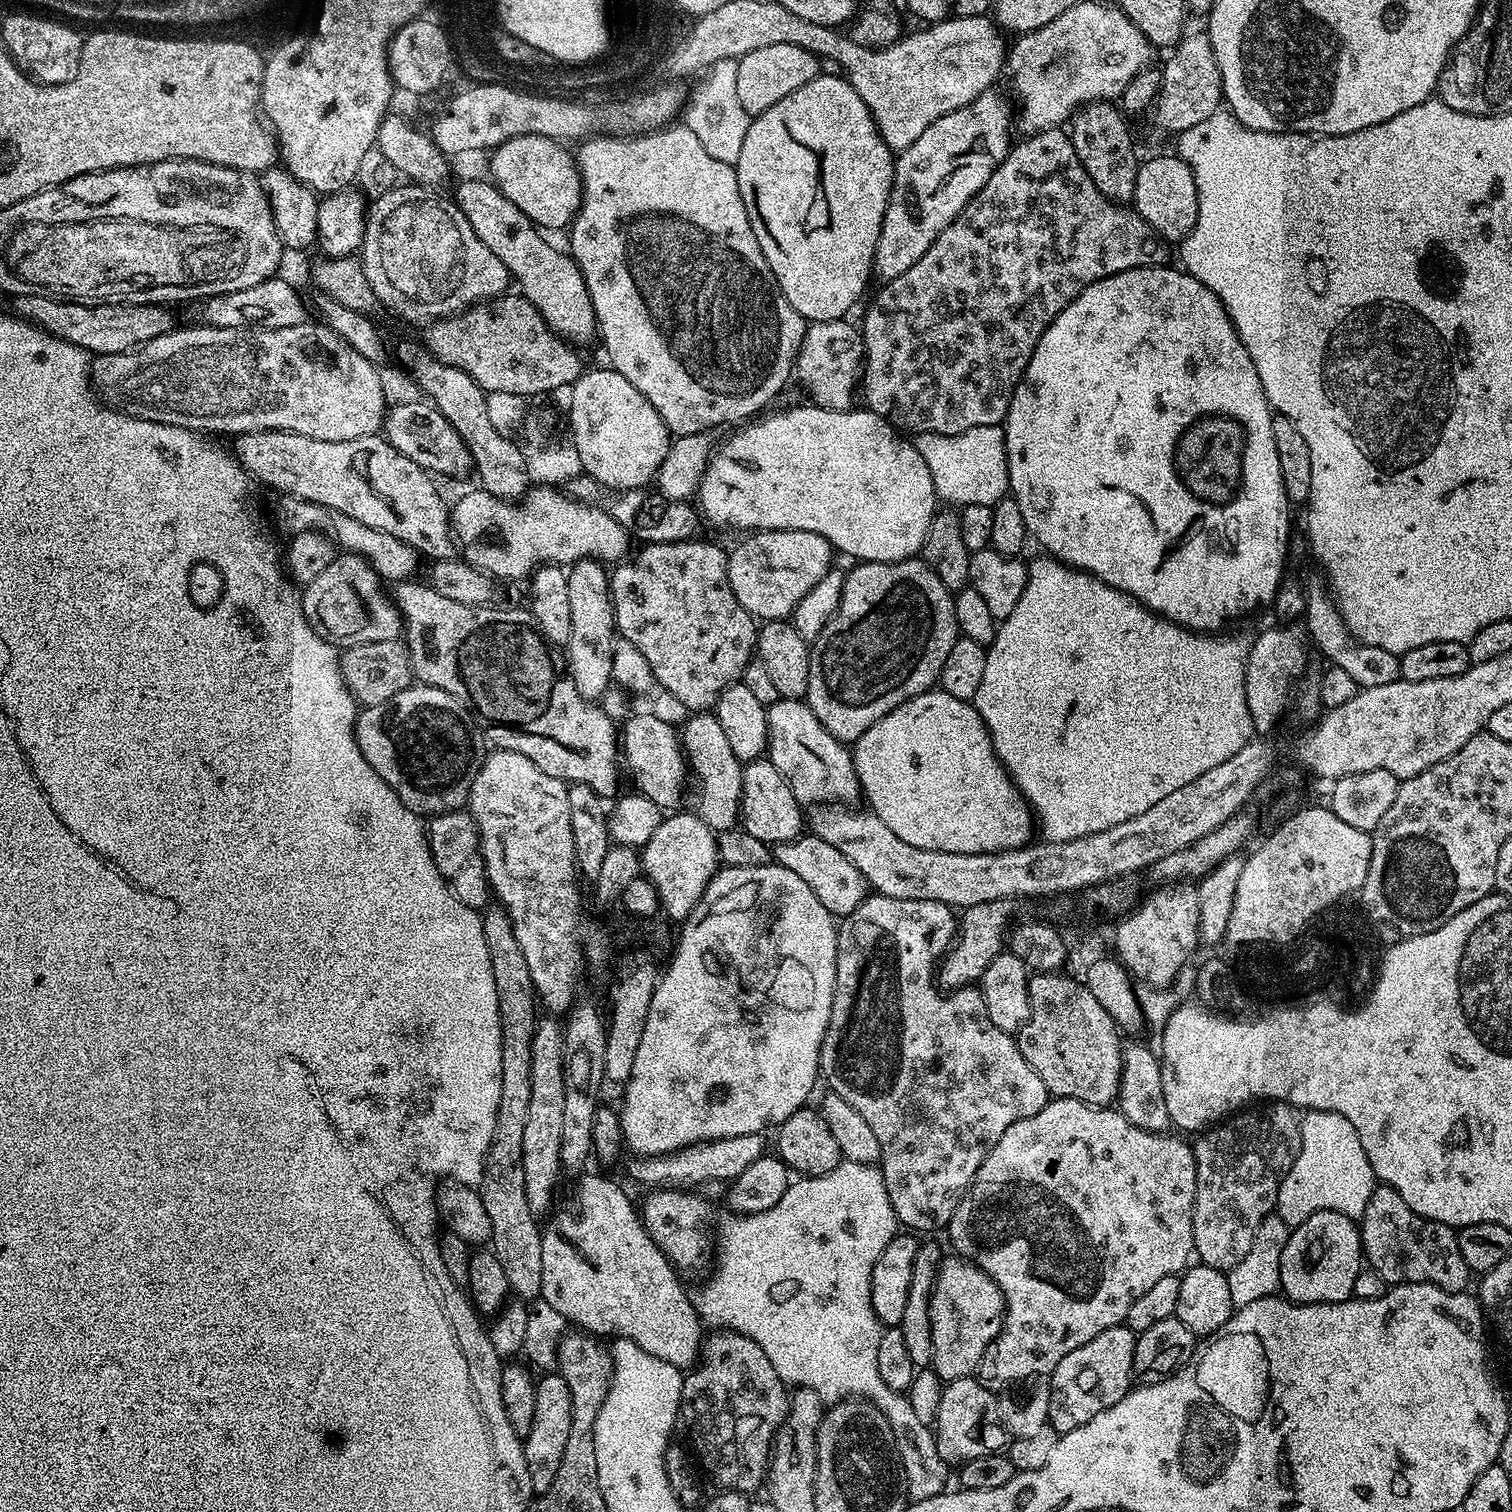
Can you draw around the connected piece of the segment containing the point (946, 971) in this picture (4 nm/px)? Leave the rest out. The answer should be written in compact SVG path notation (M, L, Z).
M1015 899L991 900L990 902L978 902L978 906L970 906L963 909L962 915L958 920L958 939L945 952L943 960L938 965L938 984L941 989L955 990L957 988L966 988L975 985L979 981L980 977L984 975L986 966L994 960L999 952L1005 951L1006 937L1017 919L1017 917L1015 918L1016 904L1017 901Z

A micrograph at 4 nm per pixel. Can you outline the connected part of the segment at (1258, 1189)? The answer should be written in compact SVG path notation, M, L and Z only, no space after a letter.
M1264 1102L1237 1111L1195 1137L1192 1246L1199 1263L1227 1273L1250 1254L1254 1234L1260 1223L1275 1213L1280 1184L1298 1158L1300 1117L1290 1104Z

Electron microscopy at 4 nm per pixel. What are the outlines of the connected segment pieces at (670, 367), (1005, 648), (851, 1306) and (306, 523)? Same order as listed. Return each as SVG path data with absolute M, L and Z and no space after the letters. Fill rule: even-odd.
M665 126L657 131L645 132L633 137L597 134L583 141L583 143L579 145L580 152L577 151L575 153L576 166L580 169L580 186L582 189L580 208L576 211L576 217L572 219L570 225L570 233L572 232L572 248L570 248L570 255L572 259L576 261L578 267L581 268L582 276L585 278L586 288L590 290L590 300L594 302L598 340L599 343L604 343L604 352L608 355L607 363L615 368L618 374L622 374L622 378L626 378L626 382L630 382L630 386L637 388L637 390L639 390L650 402L650 406L654 406L654 410L658 410L662 422L667 426L669 433L671 433L673 437L708 432L709 430L713 430L712 428L718 427L719 424L732 424L735 420L744 422L749 418L755 417L758 413L761 413L758 411L766 407L767 404L783 390L784 383L790 378L793 379L796 356L800 353L800 347L804 341L804 329L806 327L804 317L798 314L798 310L794 310L794 306L790 306L790 302L786 302L786 298L780 292L780 287L776 285L774 274L770 270L770 266L762 254L762 246L758 246L758 238L754 238L754 230L750 226L750 218L746 214L746 206L742 202L742 194L738 190L738 178L736 177L735 167L726 162L720 162L717 159L712 158L689 128L686 126L680 126L680 128L676 127L677 126Z
M1040 554L1036 561L1028 564L1026 590L1022 590L1018 606L1014 606L1005 620L999 621L996 636L987 645L984 653L986 666L982 670L982 683L976 691L974 706L988 728L996 757L1003 762L1016 787L1028 801L1038 821L1039 831L1040 828L1044 831L1045 841L1057 844L1082 838L1086 834L1098 834L1098 830L1110 830L1110 826L1118 826L1118 822L1146 814L1146 810L1162 802L1166 794L1174 794L1174 790L1206 774L1206 770L1214 770L1214 766L1238 754L1238 750L1253 739L1252 718L1244 685L1250 640L1244 636L1224 635L1228 634L1201 634L1173 624L1122 590L1103 584L1089 572L1071 568L1055 556Z
M841 1159L840 1165L834 1170L830 1170L830 1174L800 1178L797 1181L797 1184L796 1181L789 1183L786 1194L782 1194L782 1198L778 1198L778 1202L774 1202L774 1206L770 1206L770 1210L732 1214L732 1217L725 1222L724 1237L721 1240L719 1237L718 1240L720 1265L717 1266L716 1273L709 1278L708 1285L700 1293L695 1293L696 1312L707 1327L709 1324L709 1329L737 1332L754 1342L758 1342L758 1346L762 1346L762 1350L766 1350L766 1358L770 1358L770 1366L774 1366L774 1370L778 1370L778 1378L782 1378L785 1385L814 1390L814 1394L821 1396L825 1405L828 1406L849 1398L863 1398L869 1400L874 1406L878 1406L878 1410L882 1410L882 1414L890 1426L892 1436L896 1439L896 1452L900 1455L900 1465L904 1468L904 1481L908 1484L909 1501L934 1498L939 1492L945 1491L947 1484L944 1483L947 1482L948 1472L950 1472L949 1465L945 1464L944 1459L938 1454L936 1433L929 1425L922 1423L914 1415L907 1395L886 1388L882 1377L878 1374L878 1342L882 1338L885 1325L881 1324L879 1318L874 1314L874 1306L870 1302L870 1286L874 1274L874 1262L878 1262L878 1254L882 1254L882 1250L886 1250L888 1243L898 1234L898 1221L894 1214L894 1206L890 1206L890 1194L886 1194L884 1175L880 1173L879 1167Z
M284 494L279 499L276 504L276 524L285 532L285 537L291 538L303 532L323 532L330 537L337 549L353 556L361 556L385 582L408 582L415 577L412 575L422 563L422 557L415 548L402 542L402 538L394 538L394 534L386 534L386 530L374 530L366 526L366 522L358 522L358 518L309 500L300 500L297 496Z

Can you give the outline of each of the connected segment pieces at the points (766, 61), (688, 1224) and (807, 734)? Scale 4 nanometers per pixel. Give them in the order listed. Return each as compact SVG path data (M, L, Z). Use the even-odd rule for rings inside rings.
M794 45L765 46L745 54L737 59L737 74L739 101L752 118L774 106L774 102L782 102L782 98L798 90L798 86L821 75L818 57L801 46Z
M656 1190L653 1196L645 1198L644 1208L642 1204L644 1229L673 1268L704 1268L708 1264L708 1247L714 1244L714 1236L712 1240L712 1232L708 1229L712 1224L712 1212L702 1197L688 1192L692 1190L672 1191L676 1190Z
M778 698L767 705L768 751L766 758L786 778L794 798L802 806L839 804L852 806L861 799L860 779L845 741L834 738L803 700Z

